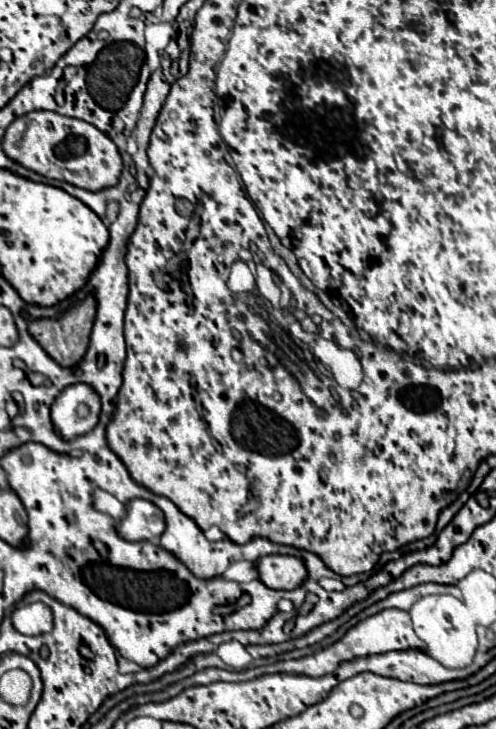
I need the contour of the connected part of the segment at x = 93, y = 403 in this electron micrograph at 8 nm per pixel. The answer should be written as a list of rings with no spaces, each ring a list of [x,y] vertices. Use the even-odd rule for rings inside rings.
[[[73,383],[65,387],[51,405],[51,419],[63,439],[73,439],[91,431],[99,421],[99,413],[101,413],[99,395],[87,383]]]

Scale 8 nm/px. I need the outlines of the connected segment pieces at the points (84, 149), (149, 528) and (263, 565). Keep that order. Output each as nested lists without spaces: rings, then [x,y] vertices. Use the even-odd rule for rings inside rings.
[[[31,111],[17,117],[5,131],[3,151],[23,167],[49,177],[67,181],[87,191],[99,191],[117,183],[123,170],[123,160],[117,145],[95,125],[59,115],[55,111]]]
[[[133,499],[127,503],[127,515],[117,523],[117,529],[127,541],[159,543],[165,531],[165,515],[147,499]]]
[[[267,555],[257,561],[259,579],[271,589],[297,589],[307,579],[303,559],[293,555]]]

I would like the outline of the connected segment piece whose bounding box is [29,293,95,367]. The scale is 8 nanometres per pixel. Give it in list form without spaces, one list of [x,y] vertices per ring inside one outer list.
[[[89,293],[83,301],[77,301],[75,305],[69,305],[69,309],[65,313],[61,313],[59,317],[55,317],[55,319],[37,319],[29,327],[31,327],[31,333],[33,333],[33,327],[35,327],[33,335],[35,335],[37,343],[41,343],[41,347],[57,363],[61,363],[63,367],[75,367],[87,351],[93,319],[95,319],[95,297],[93,297],[93,293]]]

